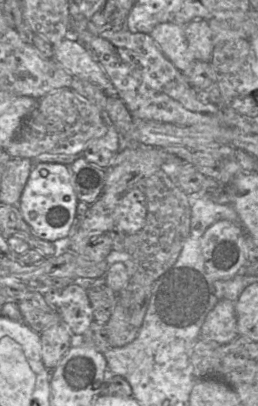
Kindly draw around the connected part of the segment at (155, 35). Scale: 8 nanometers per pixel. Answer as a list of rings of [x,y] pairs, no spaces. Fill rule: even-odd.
[[[169,21],[159,23],[150,32],[150,36],[162,53],[180,71],[184,72],[195,61],[188,47],[184,25]]]

